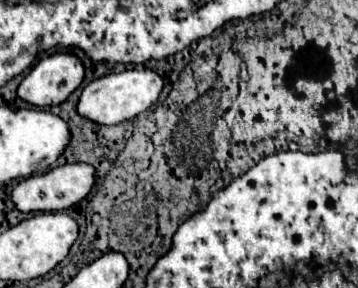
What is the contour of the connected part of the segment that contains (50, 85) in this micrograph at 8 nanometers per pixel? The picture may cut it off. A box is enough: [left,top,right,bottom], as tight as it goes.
[18,52,84,106]

